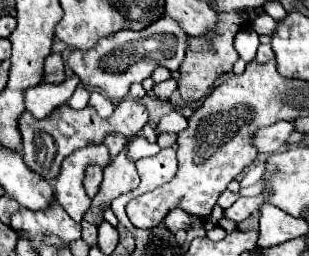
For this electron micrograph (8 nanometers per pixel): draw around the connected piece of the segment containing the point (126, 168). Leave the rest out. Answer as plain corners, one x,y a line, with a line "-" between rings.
125,149
121,155
117,155
111,165
103,171
103,183
99,187
99,193
93,197
93,203
89,211
85,213
85,221
93,225
103,223
103,211
111,207
111,201
117,199
123,193
129,193
139,183
139,175
135,171
135,163
127,159

